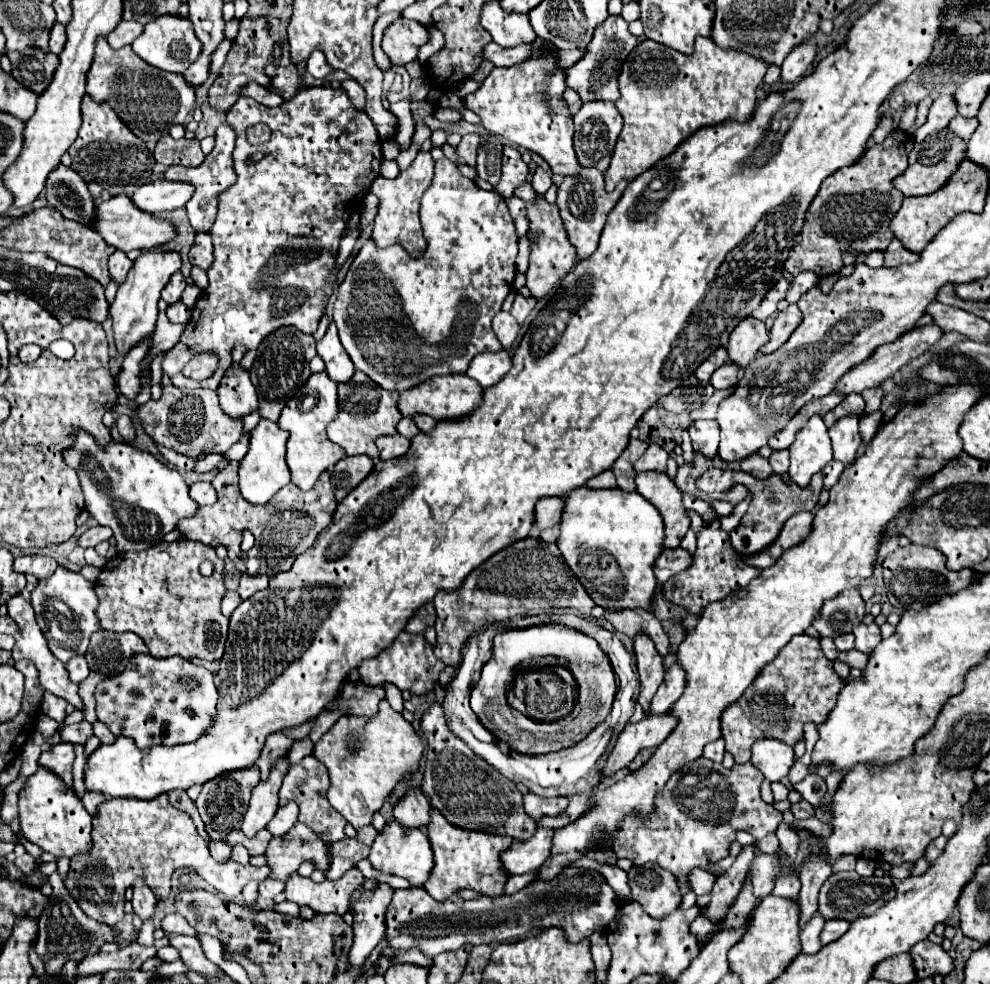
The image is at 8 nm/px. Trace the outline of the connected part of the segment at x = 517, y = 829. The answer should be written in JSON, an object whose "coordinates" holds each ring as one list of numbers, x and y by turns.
{"coordinates":[[432,702,422,714,420,728,426,738,422,794,432,808,436,808,450,824,468,830,508,834,518,840,528,840,528,836,536,832,536,822,524,812,522,794,516,784,480,760,480,756,476,756,460,738,450,732,438,702]]}

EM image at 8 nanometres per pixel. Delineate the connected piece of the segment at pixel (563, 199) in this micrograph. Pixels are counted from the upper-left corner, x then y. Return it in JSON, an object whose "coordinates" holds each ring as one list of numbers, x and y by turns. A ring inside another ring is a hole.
{"coordinates":[[582,168,578,174,564,176,562,184,558,186,556,204,560,208,560,216,568,230,568,238,572,240,572,244,578,250,578,258,588,258,596,250,600,232,606,224,606,216,616,206,616,202,622,196,626,186,628,186,628,180,622,180,612,192,606,192,604,174,598,168]]}

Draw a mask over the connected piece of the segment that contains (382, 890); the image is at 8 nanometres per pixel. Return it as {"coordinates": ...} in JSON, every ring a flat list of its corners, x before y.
{"coordinates":[[380,884,372,896,364,896,364,900,358,900,356,908,352,908,354,944,348,954,350,966,362,966,384,938,384,912,388,908,388,900,392,900,392,888,388,884]]}

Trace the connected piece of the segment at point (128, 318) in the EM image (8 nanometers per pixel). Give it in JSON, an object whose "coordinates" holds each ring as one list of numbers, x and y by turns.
{"coordinates":[[142,252,136,258,132,270,128,272,126,282,120,284,116,300,110,306,110,316,114,320,114,340,122,354,126,354,136,342,144,340,154,330,160,292,170,280,170,276,176,270,180,270,180,264,182,264,180,252]]}

